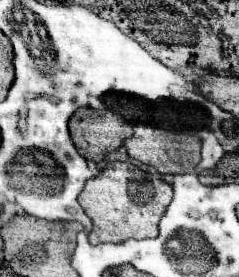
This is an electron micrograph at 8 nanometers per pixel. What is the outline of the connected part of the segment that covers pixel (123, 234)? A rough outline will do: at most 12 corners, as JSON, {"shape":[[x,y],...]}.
{"shape":[[131,162],[87,180],[91,244],[155,238],[173,188]]}

